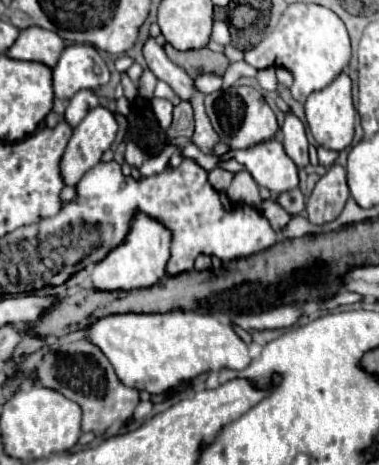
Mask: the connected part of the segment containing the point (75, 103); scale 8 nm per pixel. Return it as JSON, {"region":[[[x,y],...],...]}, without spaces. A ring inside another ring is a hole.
{"region":[[[83,89],[79,93],[75,93],[65,109],[65,121],[71,125],[71,127],[77,127],[79,121],[95,107],[99,105],[99,97],[93,89]]]}

